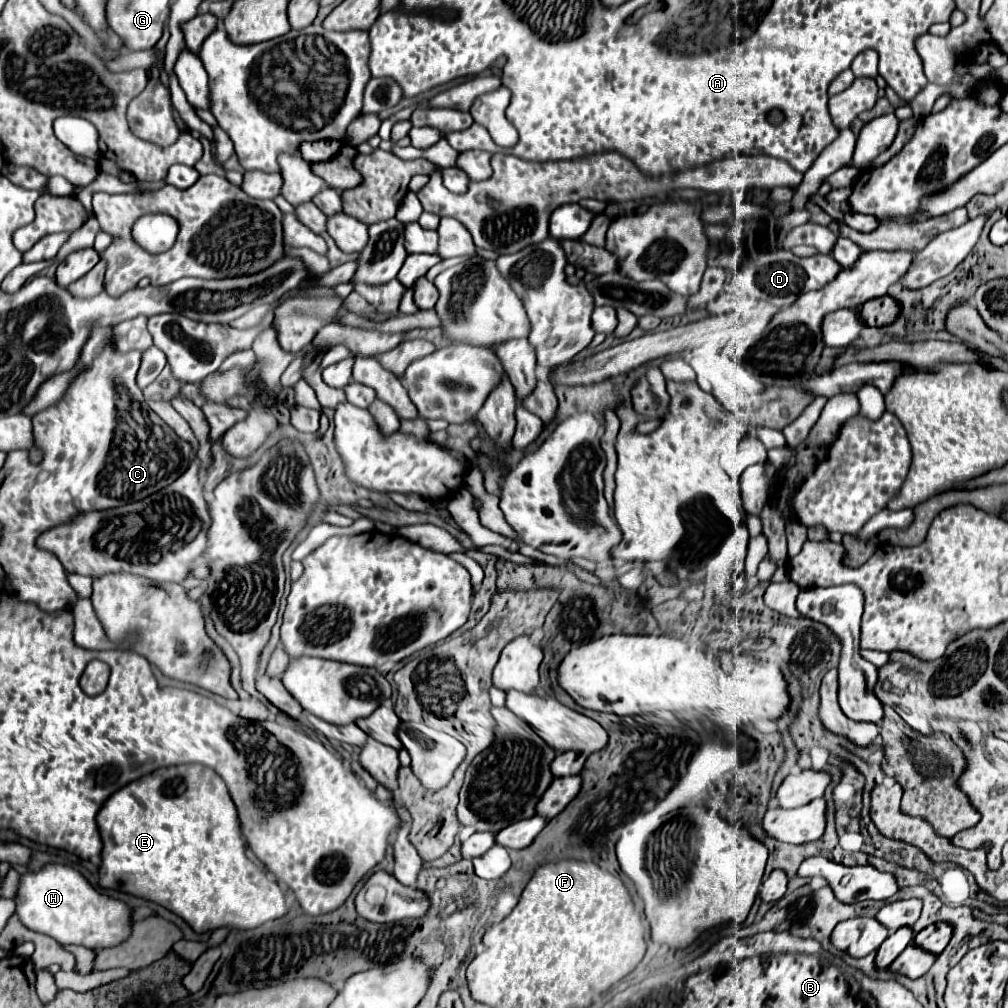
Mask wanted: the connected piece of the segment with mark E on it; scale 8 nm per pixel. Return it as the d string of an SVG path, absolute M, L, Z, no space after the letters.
M174 765L174 767L164 767L164 769L158 769L138 781L132 781L130 785L122 787L120 791L116 791L110 801L106 801L98 813L98 827L102 831L102 865L100 865L100 887L102 889L122 889L124 893L128 895L134 895L134 897L142 897L146 901L154 901L162 907L166 907L168 911L172 911L174 915L182 917L196 933L206 933L206 931L214 931L214 929L220 929L220 927L234 927L234 929L254 929L254 927L260 927L262 923L266 921L272 921L272 919L280 919L284 917L290 909L284 901L284 891L280 889L280 885L276 883L276 879L260 869L256 863L252 863L248 857L246 857L246 841L242 837L242 831L240 831L240 821L238 821L238 813L236 813L236 807L234 803L230 801L230 795L228 795L228 789L224 785L224 781L210 769L210 767L204 767L204 765Z

